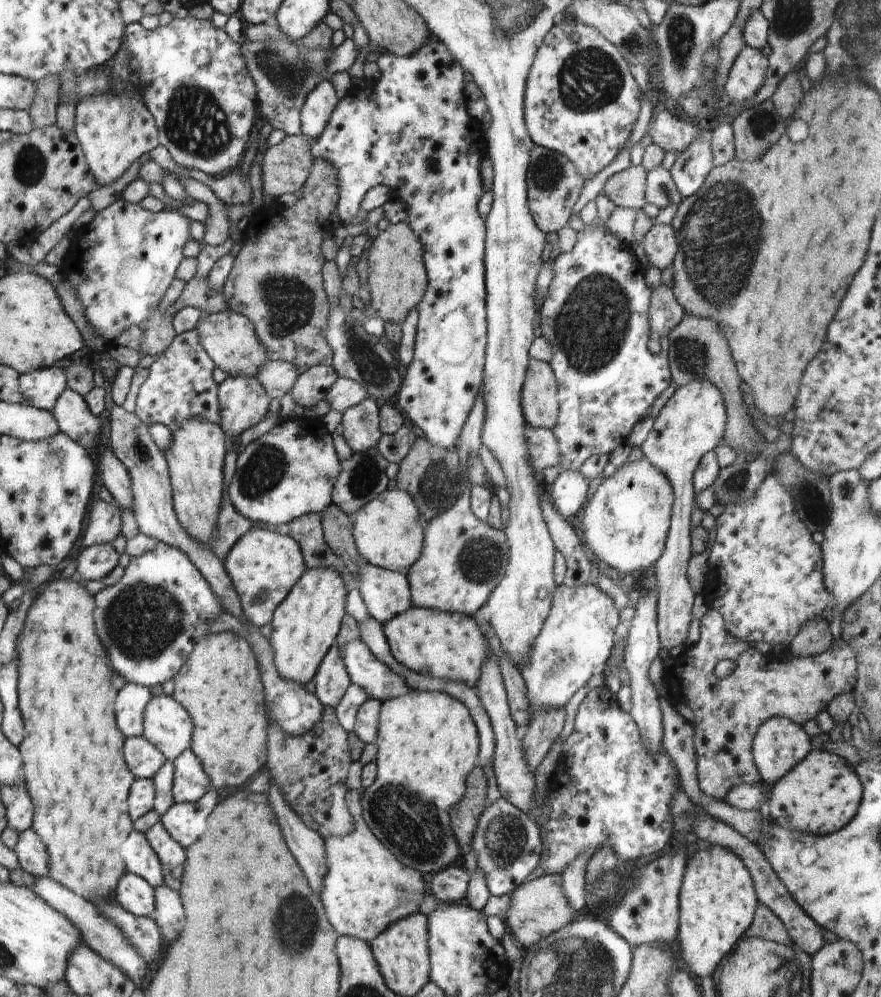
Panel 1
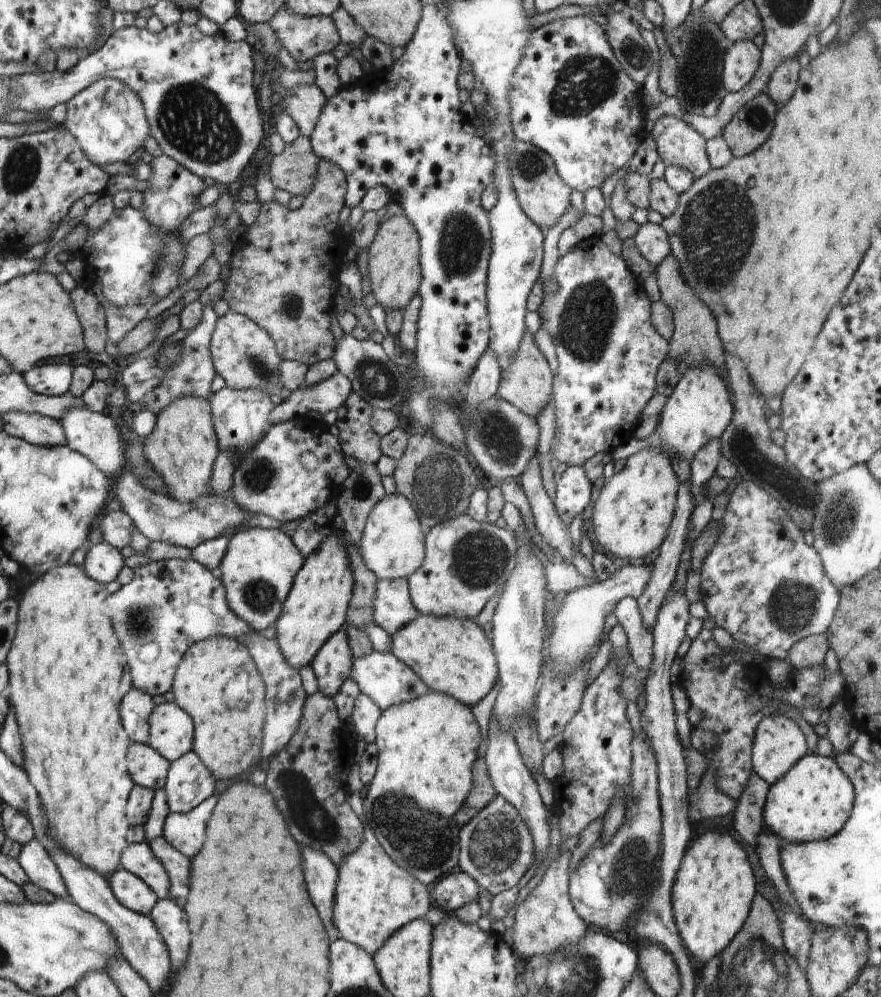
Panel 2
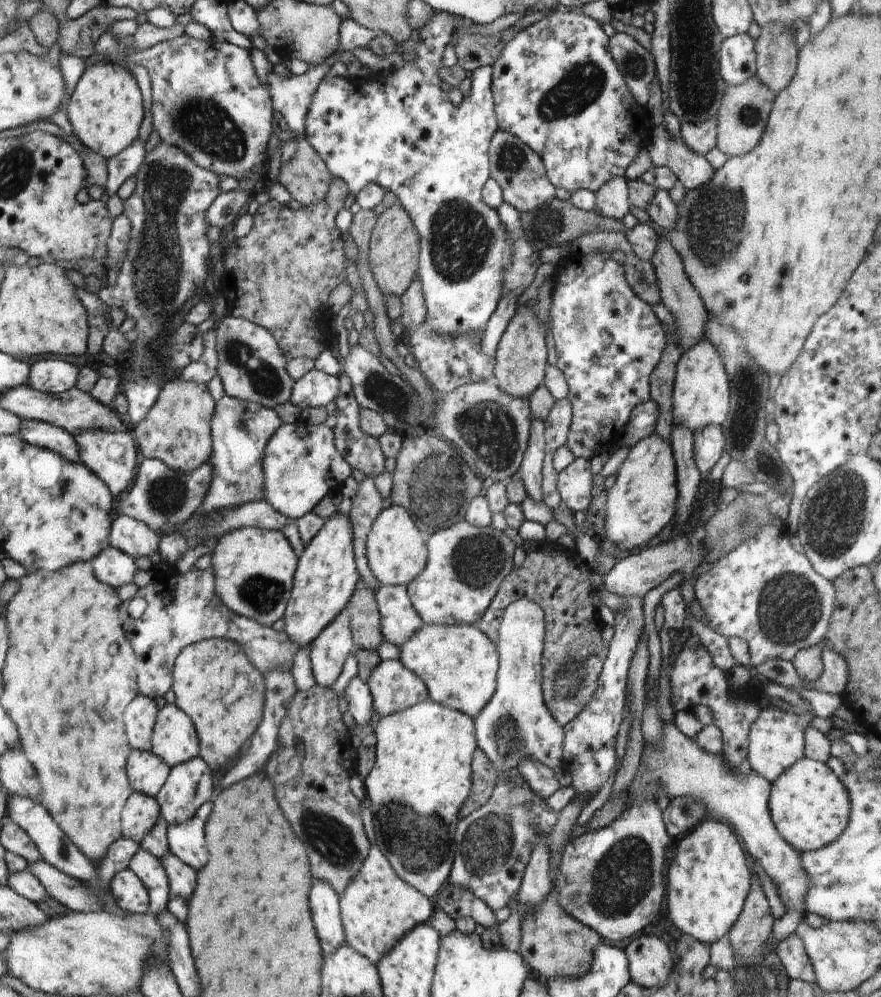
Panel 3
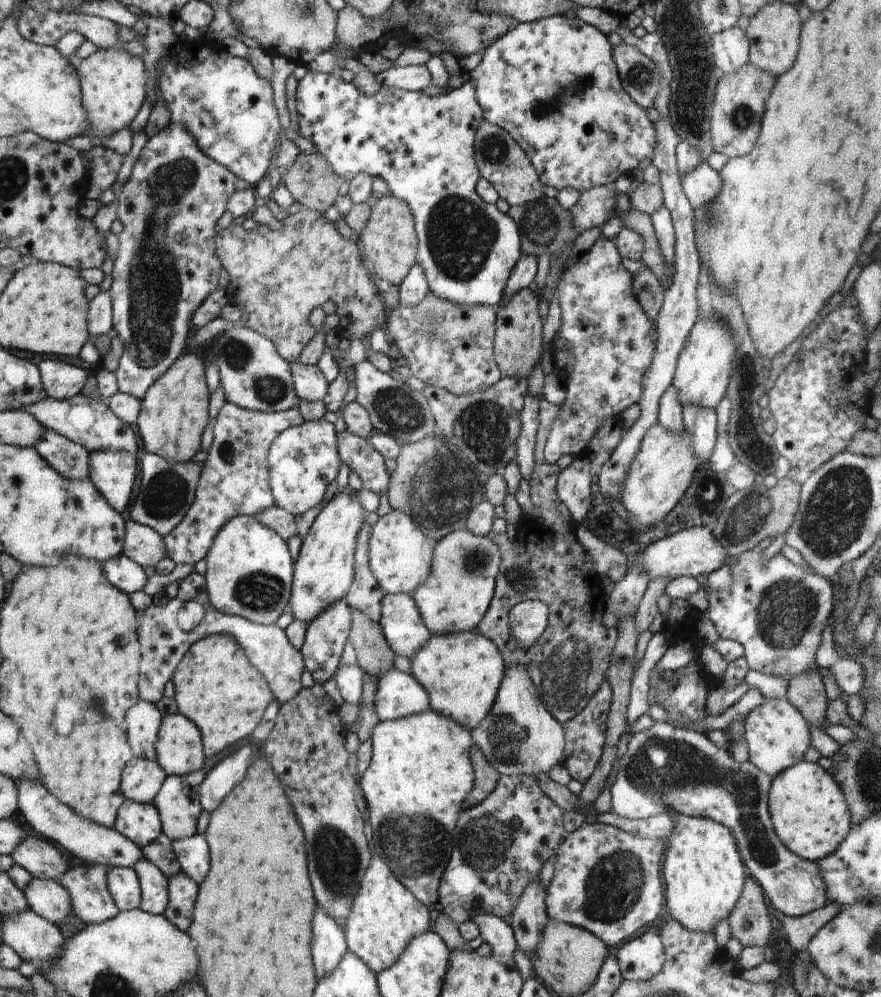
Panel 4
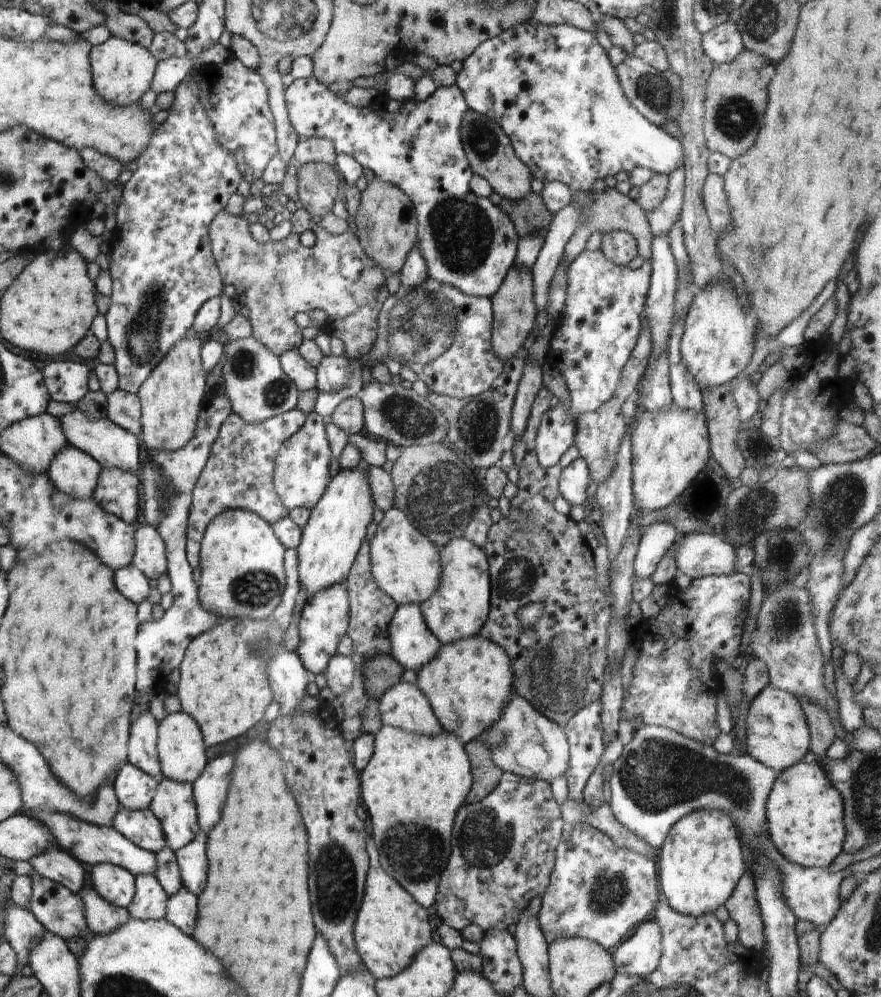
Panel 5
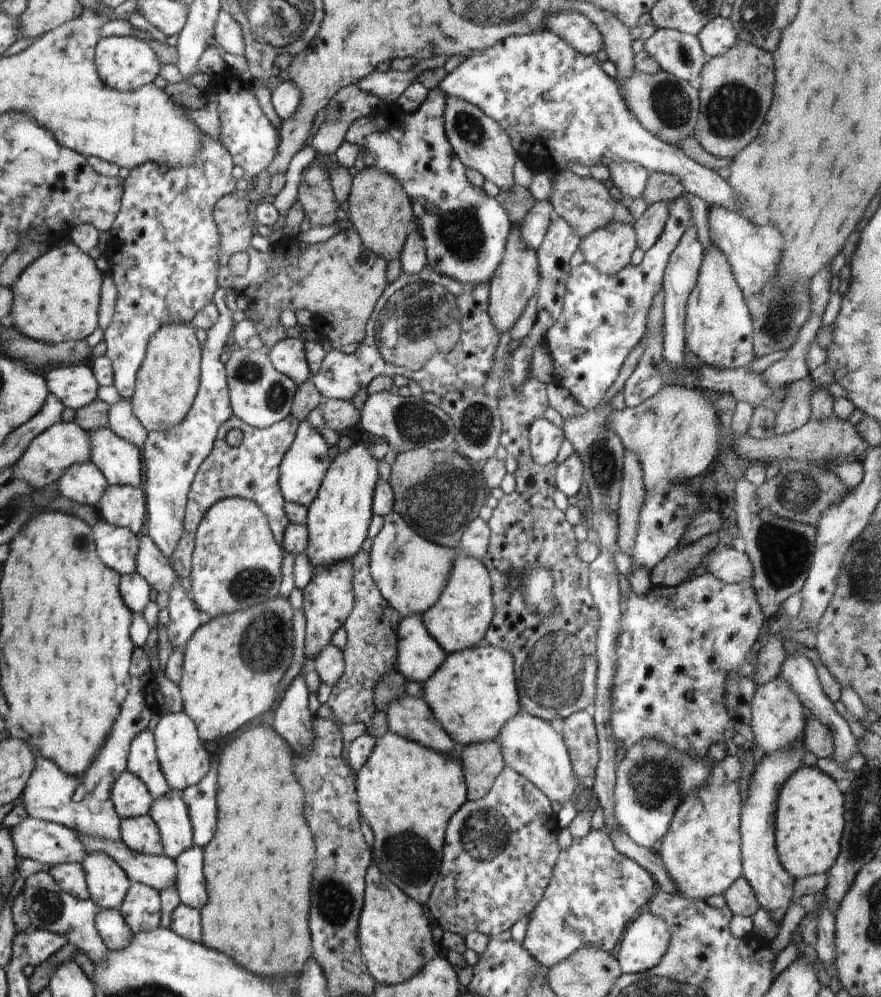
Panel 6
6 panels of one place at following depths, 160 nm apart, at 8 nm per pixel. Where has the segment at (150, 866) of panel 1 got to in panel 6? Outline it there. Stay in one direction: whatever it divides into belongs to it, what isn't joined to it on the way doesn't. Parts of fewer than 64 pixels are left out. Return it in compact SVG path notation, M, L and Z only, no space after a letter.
M133 883L118 911L134 934L156 930L161 921L159 892L151 886Z

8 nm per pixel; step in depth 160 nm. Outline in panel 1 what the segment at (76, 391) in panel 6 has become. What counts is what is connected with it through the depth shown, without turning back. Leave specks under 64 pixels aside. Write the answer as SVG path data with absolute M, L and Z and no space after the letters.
M64 364L20 375L19 384L27 400L26 404L37 409L51 411L58 398L66 391L67 372Z

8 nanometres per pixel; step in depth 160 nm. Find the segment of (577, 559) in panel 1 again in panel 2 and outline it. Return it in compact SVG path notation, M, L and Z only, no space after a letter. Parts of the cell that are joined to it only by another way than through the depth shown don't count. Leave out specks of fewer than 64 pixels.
M536 450L526 470L518 478L521 487L527 494L534 524L544 542L547 542L553 550L557 550L564 558L564 562L571 563L574 556L574 544L568 533L568 528L558 516L554 503L548 497L542 485L540 474L540 459Z

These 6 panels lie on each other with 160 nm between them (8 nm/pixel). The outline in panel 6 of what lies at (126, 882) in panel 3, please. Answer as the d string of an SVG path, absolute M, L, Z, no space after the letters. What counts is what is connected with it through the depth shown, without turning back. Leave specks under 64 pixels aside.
M105 852L87 853L82 862L89 895L101 909L119 909L132 886L129 875Z

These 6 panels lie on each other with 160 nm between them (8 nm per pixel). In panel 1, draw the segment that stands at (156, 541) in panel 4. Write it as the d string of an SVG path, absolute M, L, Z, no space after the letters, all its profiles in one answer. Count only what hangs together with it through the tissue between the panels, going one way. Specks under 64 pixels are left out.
M97 500L91 508L86 532L83 532L81 547L89 547L104 543L114 542L122 535L122 512L115 502L107 503L105 500Z

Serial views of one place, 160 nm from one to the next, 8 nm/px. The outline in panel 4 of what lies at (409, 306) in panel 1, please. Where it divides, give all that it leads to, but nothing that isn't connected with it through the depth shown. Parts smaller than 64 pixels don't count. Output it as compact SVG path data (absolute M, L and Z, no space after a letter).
M394 195L383 196L377 200L357 240L362 247L372 277L381 286L399 286L416 263L418 239L414 217L406 202L397 199Z

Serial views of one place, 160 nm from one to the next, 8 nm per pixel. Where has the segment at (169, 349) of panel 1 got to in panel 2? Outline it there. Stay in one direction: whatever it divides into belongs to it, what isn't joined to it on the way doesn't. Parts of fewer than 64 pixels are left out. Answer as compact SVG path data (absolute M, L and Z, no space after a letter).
M214 302L204 304L203 317L200 324L197 324L192 329L192 332L179 342L183 346L183 355L173 367L167 369L164 380L160 383L160 386L157 386L153 391L148 392L147 395L141 398L140 404L143 409L149 410L153 412L155 416L158 416L163 408L166 408L170 402L181 396L194 395L202 397L207 401L210 400L210 396L214 393L211 389L211 384L213 378L217 375L210 352L211 336L217 323L217 316L214 312L213 305Z

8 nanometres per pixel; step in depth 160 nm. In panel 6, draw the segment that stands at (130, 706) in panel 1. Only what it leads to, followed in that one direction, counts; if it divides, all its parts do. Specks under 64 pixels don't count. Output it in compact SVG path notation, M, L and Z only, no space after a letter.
M148 728L132 739L126 770L141 777L154 801L171 790L159 765L153 732Z

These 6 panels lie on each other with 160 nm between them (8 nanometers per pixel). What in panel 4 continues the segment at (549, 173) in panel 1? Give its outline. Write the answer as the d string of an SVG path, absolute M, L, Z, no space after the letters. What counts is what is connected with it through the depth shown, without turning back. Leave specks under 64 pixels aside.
M482 119L477 126L474 139L474 156L480 176L487 180L510 207L524 206L544 197L544 185L529 156L516 141L498 125Z

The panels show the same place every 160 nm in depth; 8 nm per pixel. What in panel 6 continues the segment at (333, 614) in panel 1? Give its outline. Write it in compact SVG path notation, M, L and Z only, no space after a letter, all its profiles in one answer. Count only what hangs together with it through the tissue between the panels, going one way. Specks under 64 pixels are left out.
M354 442L348 450L339 452L329 464L316 498L307 508L305 525L307 526L309 543L305 553L314 570L317 570L318 567L330 566L338 561L351 560L362 549L362 542L367 538L368 526L374 514L373 496L377 482L380 479L378 475L378 460L372 457L370 448L370 443Z

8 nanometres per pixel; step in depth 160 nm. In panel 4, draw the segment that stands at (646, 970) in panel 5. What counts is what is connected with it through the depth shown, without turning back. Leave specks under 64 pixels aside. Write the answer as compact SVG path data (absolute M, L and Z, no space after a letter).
M645 932L621 946L615 957L623 979L647 981L664 966L665 948L660 935Z

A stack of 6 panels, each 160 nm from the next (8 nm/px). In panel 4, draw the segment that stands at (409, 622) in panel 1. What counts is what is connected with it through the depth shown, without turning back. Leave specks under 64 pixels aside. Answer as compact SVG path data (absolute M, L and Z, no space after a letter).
M477 631L432 635L410 660L411 674L428 693L431 709L470 730L488 716L506 668L494 641Z

